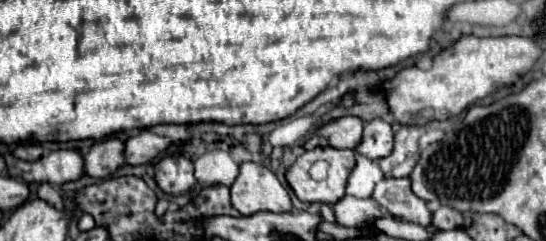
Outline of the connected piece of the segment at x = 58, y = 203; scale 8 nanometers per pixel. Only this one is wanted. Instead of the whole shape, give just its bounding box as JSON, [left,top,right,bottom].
[38,183,64,209]

